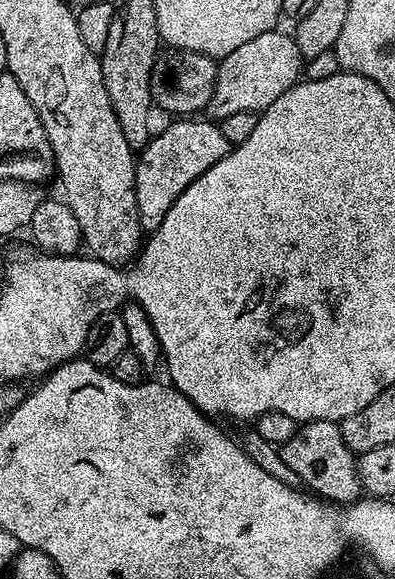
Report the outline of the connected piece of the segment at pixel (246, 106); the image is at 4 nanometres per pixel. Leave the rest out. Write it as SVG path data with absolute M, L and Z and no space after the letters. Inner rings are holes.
M279 29L262 32L262 36L254 36L247 44L234 48L225 58L219 59L216 68L216 83L212 98L206 110L213 119L219 120L230 116L230 112L262 112L282 92L295 86L302 78L302 59L291 33L280 34Z

